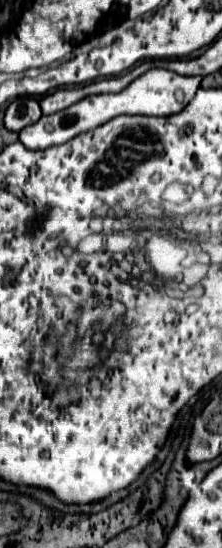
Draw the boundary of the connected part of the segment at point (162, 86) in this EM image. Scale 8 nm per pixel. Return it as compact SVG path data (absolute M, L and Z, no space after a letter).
M151 68L149 72L145 72L143 76L133 80L119 94L93 94L93 96L87 96L87 98L75 102L73 106L69 106L61 112L41 116L39 122L35 122L35 124L31 124L19 132L19 142L29 150L39 150L39 148L63 144L63 142L75 138L77 134L89 132L95 126L101 126L107 120L121 116L121 114L171 116L171 114L181 112L193 100L199 84L201 84L199 76L179 76L179 74L165 70L165 68Z

